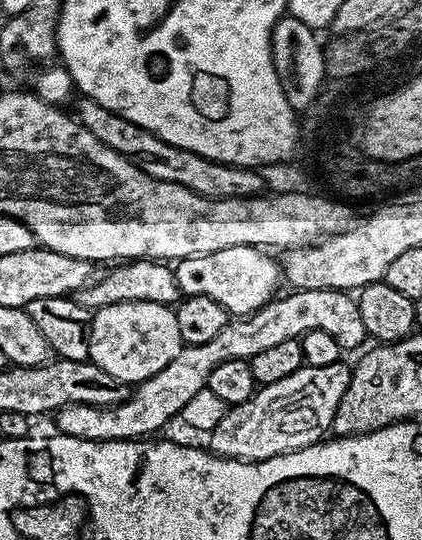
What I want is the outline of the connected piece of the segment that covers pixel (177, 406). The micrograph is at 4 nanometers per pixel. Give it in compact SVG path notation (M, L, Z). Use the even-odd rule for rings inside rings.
M324 287L323 289L293 289L288 292L290 295L282 294L274 297L269 302L263 304L258 311L252 311L244 317L234 318L211 341L194 343L182 346L181 352L173 358L159 373L155 373L150 379L145 379L142 383L136 384L130 390L127 398L122 403L116 403L110 407L96 407L95 405L83 405L82 403L72 403L66 407L60 407L55 413L57 419L56 430L62 435L79 437L80 439L135 439L138 437L152 436L152 431L160 429L164 423L176 420L180 416L183 405L195 397L197 391L206 390L209 375L220 363L225 363L229 359L250 360L255 353L263 349L269 349L271 345L279 345L288 339L300 340L309 331L322 330L329 333L335 339L341 349L347 347L357 347L367 339L365 326L357 312L357 300L348 290L335 287Z

